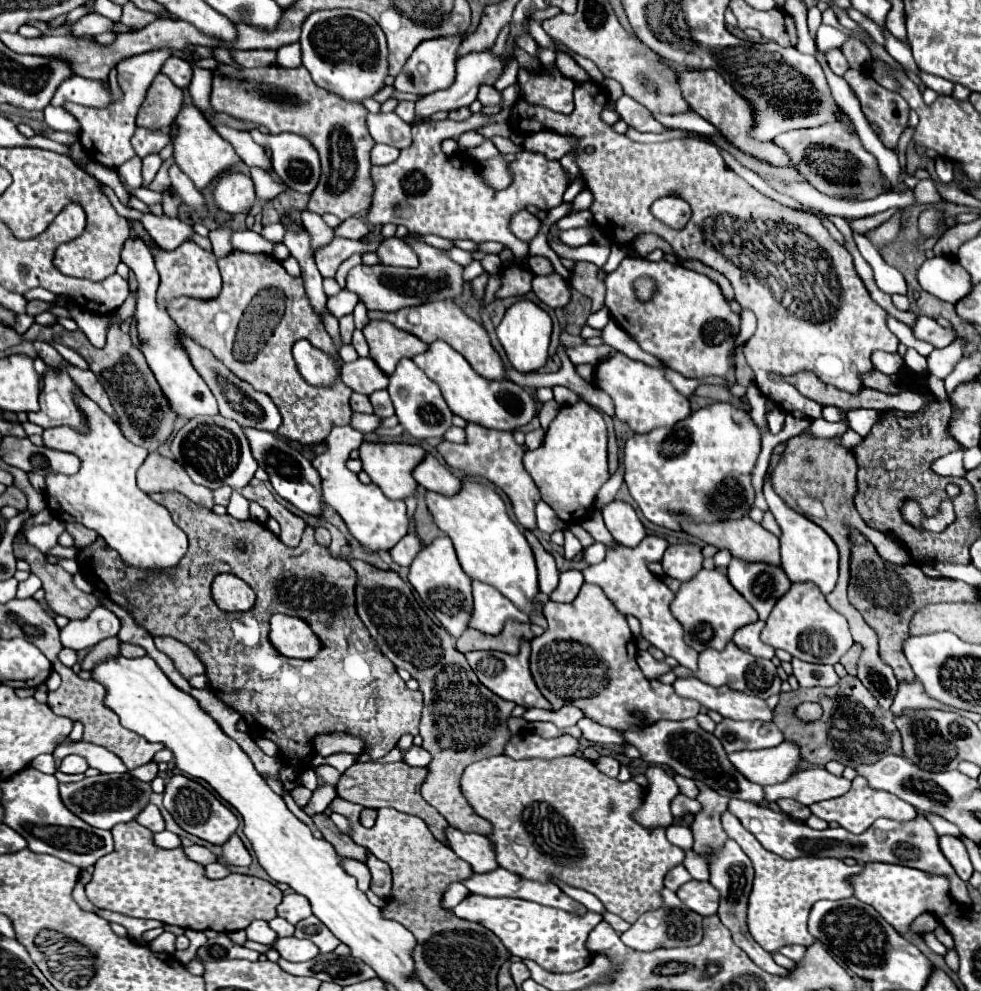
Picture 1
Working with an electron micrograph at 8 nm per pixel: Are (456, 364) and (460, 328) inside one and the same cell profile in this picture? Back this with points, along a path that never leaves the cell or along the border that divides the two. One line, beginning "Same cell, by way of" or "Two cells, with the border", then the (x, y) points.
Two cells, with the border (428, 345), (432, 344), (435, 340), (448, 342), (459, 354), (465, 357), (465, 360), (471, 364), (477, 374), (480, 374), (488, 381), (492, 381)

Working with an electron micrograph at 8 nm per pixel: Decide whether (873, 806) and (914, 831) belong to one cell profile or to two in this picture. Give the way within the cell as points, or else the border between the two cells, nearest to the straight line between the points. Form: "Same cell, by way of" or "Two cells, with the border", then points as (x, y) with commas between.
Two cells, with the border (840, 827), (845, 828), (851, 834), (863, 834), (879, 818), (888, 818), (898, 823), (909, 823), (915, 820), (918, 811)

